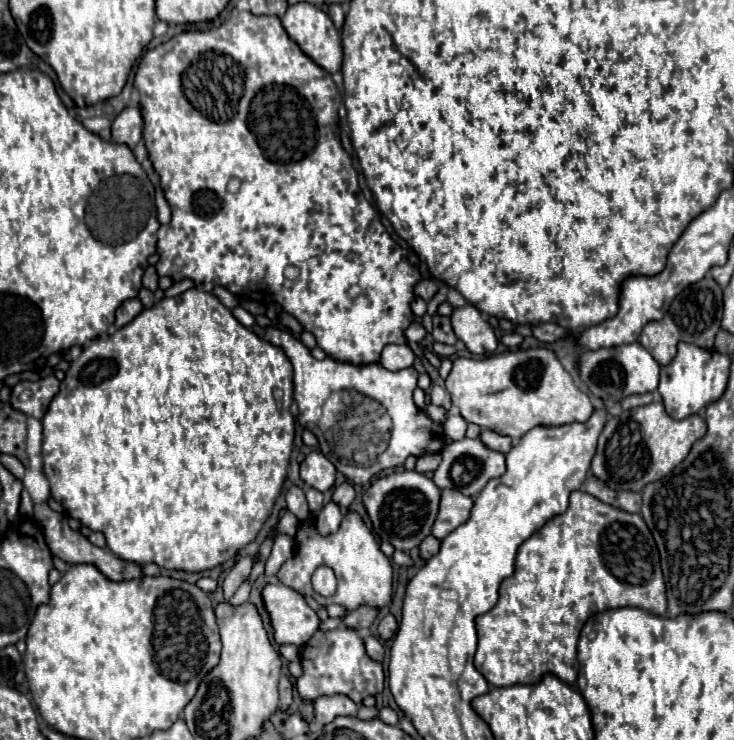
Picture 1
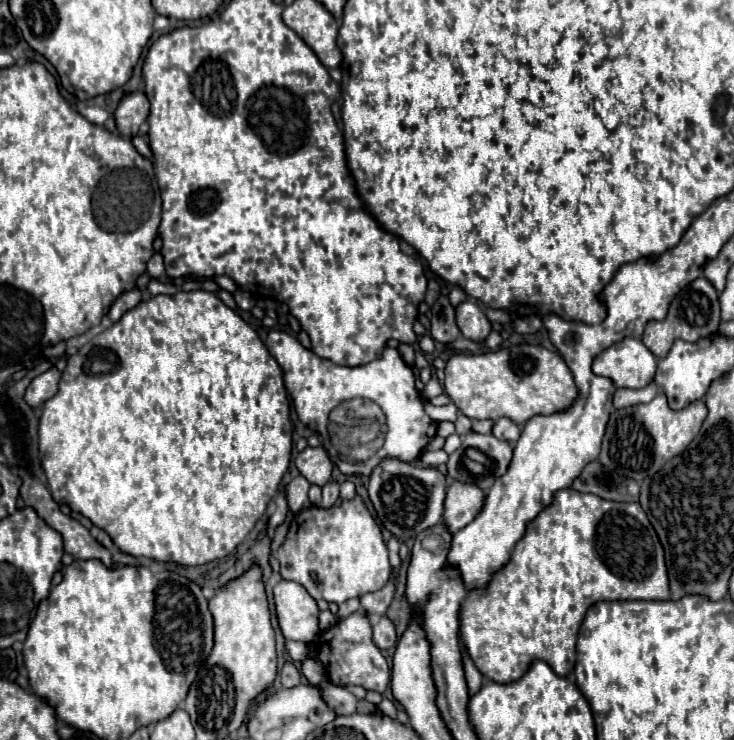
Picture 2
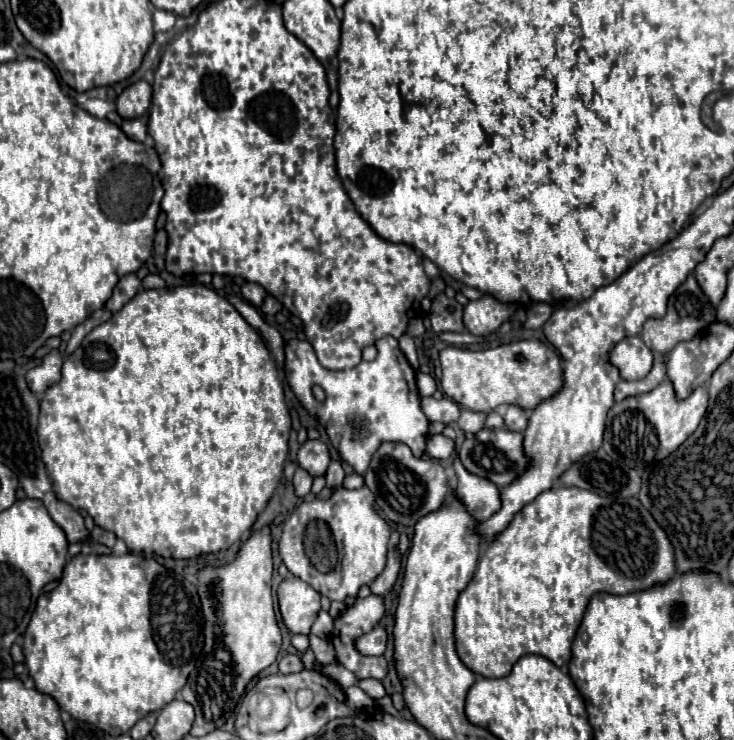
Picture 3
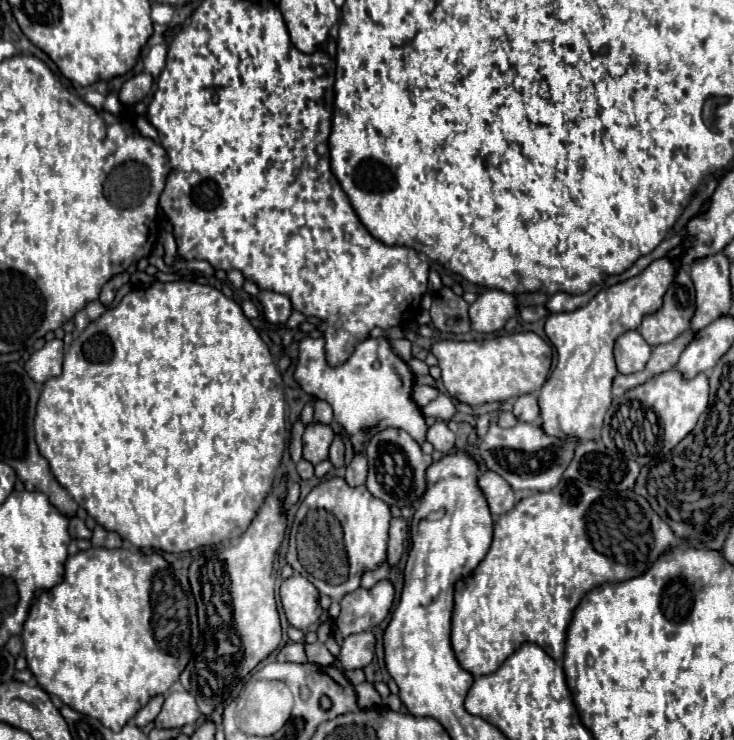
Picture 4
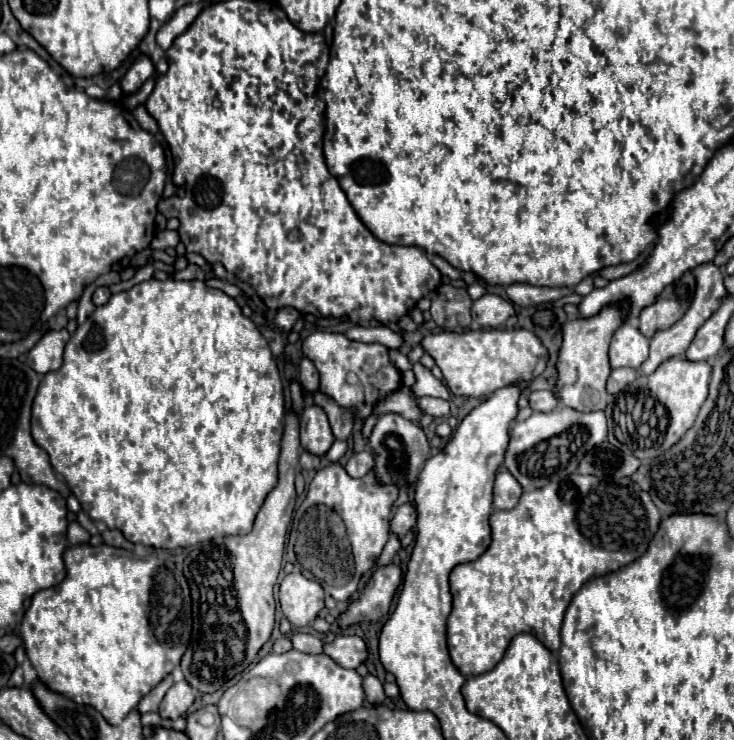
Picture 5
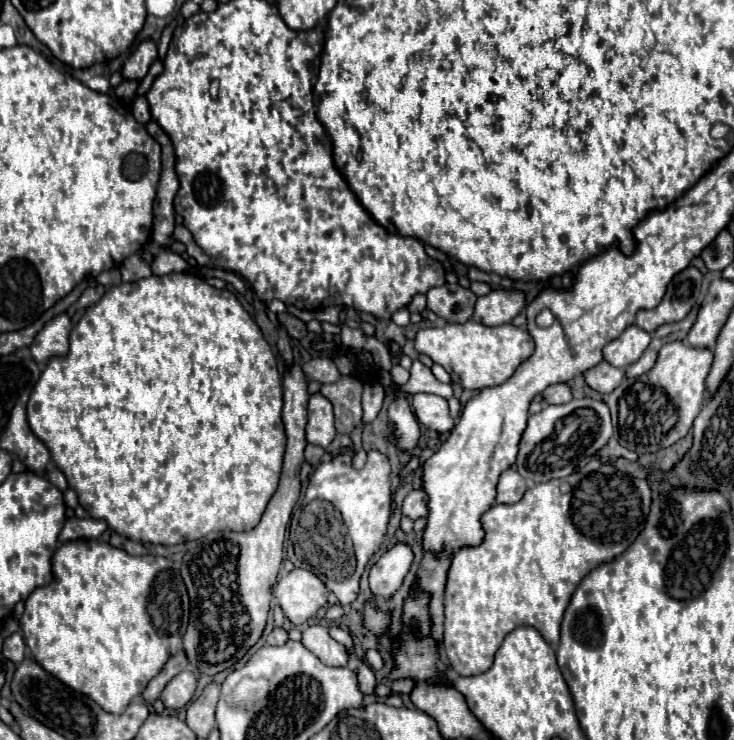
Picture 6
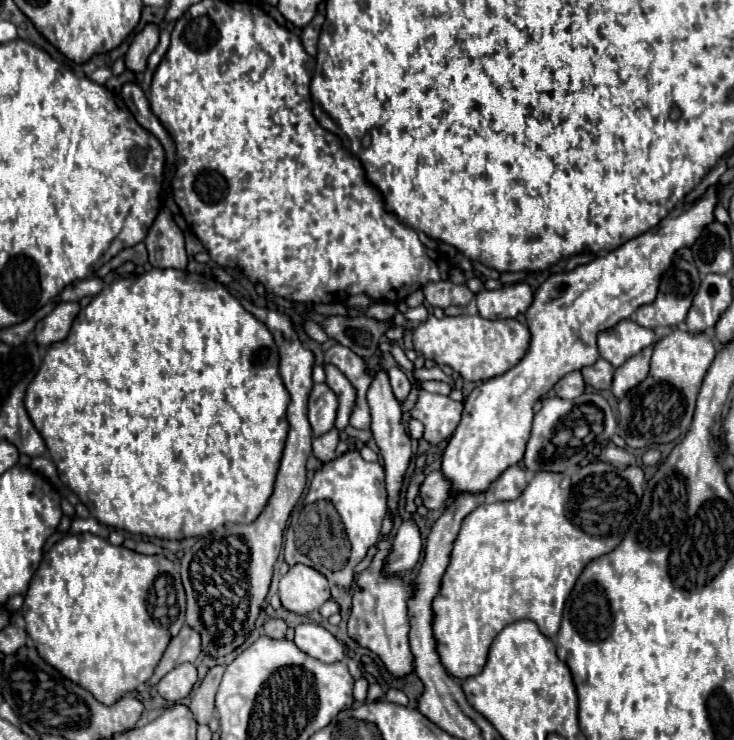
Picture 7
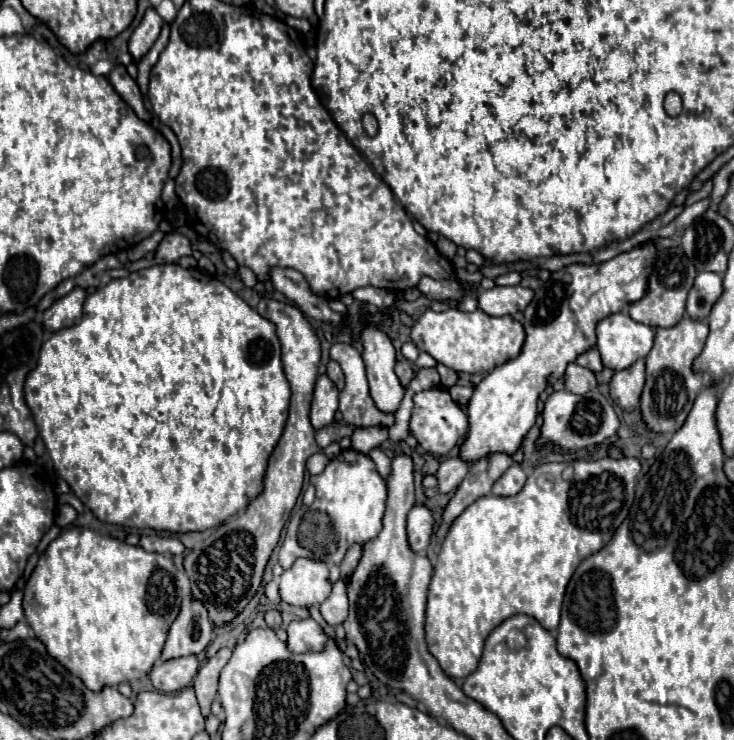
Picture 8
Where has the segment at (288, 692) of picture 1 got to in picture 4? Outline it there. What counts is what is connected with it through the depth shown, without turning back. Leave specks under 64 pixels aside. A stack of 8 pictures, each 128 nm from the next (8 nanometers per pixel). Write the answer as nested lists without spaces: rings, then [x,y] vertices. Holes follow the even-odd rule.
[[[290,642],[286,644],[282,650],[278,650],[278,660],[280,662],[306,662],[306,654],[304,654],[304,644],[302,642]]]

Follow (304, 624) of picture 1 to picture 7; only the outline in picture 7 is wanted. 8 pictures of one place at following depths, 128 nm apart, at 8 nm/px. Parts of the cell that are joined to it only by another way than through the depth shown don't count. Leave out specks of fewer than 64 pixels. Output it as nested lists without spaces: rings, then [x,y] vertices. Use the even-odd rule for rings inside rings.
[[[306,564],[292,566],[280,578],[282,606],[294,614],[308,614],[330,600],[330,584],[324,574]]]

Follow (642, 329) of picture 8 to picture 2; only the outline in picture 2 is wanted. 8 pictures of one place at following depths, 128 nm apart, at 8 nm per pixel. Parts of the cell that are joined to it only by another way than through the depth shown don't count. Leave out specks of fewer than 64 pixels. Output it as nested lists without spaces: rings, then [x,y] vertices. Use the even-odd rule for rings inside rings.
[[[624,338],[606,348],[592,370],[610,378],[618,388],[644,388],[654,380],[656,358],[638,338]]]

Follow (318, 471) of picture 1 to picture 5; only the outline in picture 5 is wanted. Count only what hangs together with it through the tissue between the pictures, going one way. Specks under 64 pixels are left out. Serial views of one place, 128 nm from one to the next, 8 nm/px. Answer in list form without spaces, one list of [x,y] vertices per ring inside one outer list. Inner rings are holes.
[[[308,406],[300,416],[300,442],[302,448],[312,454],[326,454],[334,442],[328,416],[320,406]]]

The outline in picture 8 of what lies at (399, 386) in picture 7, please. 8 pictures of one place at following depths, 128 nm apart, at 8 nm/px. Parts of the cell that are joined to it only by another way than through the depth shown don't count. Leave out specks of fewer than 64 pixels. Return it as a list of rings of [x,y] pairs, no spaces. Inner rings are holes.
[[[398,360],[396,362],[396,376],[400,378],[400,382],[402,382],[402,386],[408,386],[408,382],[410,382],[410,378],[412,378],[412,362],[410,360]]]

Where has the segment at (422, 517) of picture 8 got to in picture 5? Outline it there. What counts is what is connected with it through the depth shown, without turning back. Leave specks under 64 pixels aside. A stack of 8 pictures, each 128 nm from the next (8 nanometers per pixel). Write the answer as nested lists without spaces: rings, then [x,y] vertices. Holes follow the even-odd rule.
[[[398,564],[376,568],[364,588],[364,596],[348,604],[346,612],[340,618],[340,626],[358,624],[362,620],[384,618],[390,610],[390,604],[396,594],[396,588],[400,586],[400,580],[402,580],[402,570]]]

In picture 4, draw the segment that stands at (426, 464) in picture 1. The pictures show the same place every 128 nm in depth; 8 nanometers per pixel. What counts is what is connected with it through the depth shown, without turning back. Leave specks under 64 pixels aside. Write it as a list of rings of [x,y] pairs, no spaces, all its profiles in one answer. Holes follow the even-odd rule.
[[[440,394],[436,400],[424,406],[424,416],[432,416],[436,420],[450,420],[456,414],[456,408],[452,404],[452,398],[446,394]],[[436,422],[436,424],[428,430],[428,436],[426,436],[426,438],[434,444],[436,450],[440,450],[440,452],[444,452],[444,454],[452,452],[452,448],[454,448],[454,432],[450,432],[444,422]]]

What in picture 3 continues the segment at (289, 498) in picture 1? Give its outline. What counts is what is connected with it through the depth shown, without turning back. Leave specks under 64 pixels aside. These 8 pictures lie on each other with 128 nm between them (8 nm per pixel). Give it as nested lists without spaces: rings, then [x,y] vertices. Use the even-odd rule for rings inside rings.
[[[296,468],[296,474],[294,474],[294,478],[292,478],[292,484],[294,484],[294,490],[296,490],[296,494],[300,496],[300,498],[304,498],[308,492],[310,492],[310,488],[312,488],[312,476],[304,470],[304,468]]]

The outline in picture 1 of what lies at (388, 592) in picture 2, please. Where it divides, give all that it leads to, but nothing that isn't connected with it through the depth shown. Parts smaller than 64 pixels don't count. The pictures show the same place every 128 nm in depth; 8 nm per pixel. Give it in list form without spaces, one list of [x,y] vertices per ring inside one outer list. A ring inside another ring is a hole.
[[[372,606],[356,608],[356,610],[352,610],[350,614],[346,614],[344,624],[346,624],[348,628],[358,630],[362,636],[366,636],[366,634],[368,634],[368,626],[378,618],[378,614],[380,614],[380,608],[372,608]]]

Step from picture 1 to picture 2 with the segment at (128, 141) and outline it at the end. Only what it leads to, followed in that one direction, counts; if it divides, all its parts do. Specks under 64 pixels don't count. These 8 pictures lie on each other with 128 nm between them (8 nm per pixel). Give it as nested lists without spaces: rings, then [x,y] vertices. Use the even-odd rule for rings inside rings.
[[[138,90],[138,92],[124,96],[114,112],[118,130],[128,138],[138,134],[140,124],[148,118],[148,110],[150,110],[150,104],[148,104],[148,98],[144,92]]]

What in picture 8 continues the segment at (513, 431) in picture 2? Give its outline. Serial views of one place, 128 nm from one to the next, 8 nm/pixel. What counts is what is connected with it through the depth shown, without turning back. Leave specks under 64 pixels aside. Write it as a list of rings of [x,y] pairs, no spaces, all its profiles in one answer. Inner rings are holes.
[[[570,364],[566,368],[564,380],[566,380],[566,390],[574,392],[574,394],[586,394],[596,388],[594,372],[584,366],[578,366],[578,364]]]

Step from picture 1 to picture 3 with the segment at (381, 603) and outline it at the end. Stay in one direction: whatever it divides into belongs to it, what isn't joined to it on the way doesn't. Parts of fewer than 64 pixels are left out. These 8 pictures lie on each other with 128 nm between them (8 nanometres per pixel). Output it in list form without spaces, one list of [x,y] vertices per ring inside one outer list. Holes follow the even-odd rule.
[[[340,486],[338,490],[332,490],[328,498],[304,500],[290,514],[290,518],[284,522],[280,556],[294,576],[308,582],[322,596],[328,596],[330,600],[346,600],[348,596],[356,596],[360,586],[374,582],[374,578],[384,570],[388,538],[390,538],[390,526],[374,510],[372,492],[366,486],[358,490],[346,490],[344,486]],[[312,520],[318,520],[318,522],[312,522]],[[302,534],[304,534],[304,540],[302,540]],[[302,542],[304,544],[314,542],[314,564],[308,562]],[[322,572],[330,572],[330,574],[322,574]]]

